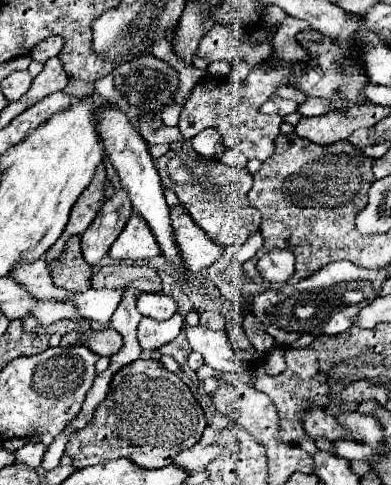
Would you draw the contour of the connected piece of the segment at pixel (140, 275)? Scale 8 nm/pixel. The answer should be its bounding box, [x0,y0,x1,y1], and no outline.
[91,265,161,293]

